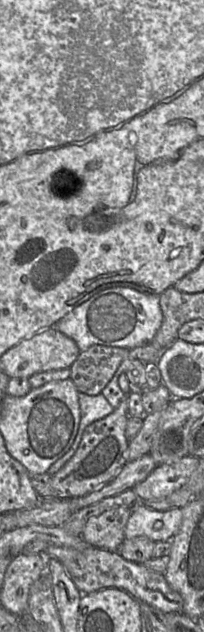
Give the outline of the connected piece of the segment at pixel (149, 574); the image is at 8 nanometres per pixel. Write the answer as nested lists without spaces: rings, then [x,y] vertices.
[[[49,545],[45,551],[65,567],[68,575],[82,594],[106,588],[117,588],[131,595],[139,603],[146,603],[160,609],[163,613],[182,612],[182,596],[173,590],[165,575],[150,570],[143,564],[128,561],[119,551],[110,551],[89,545],[84,549]]]

